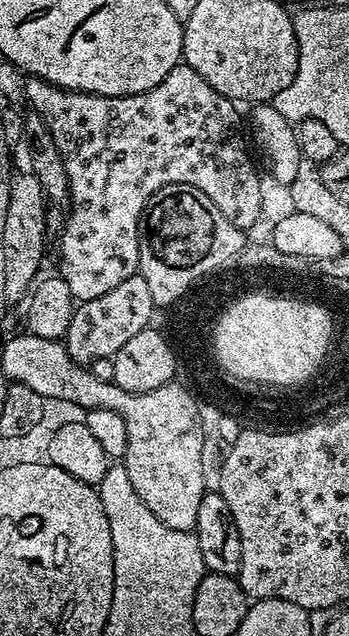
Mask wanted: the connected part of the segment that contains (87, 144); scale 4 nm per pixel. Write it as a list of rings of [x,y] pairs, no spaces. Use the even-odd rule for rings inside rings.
[[[187,64],[175,66],[162,80],[162,84],[158,84],[153,90],[147,90],[141,94],[131,94],[125,98],[107,98],[97,94],[87,94],[81,90],[63,90],[61,86],[52,86],[49,82],[43,82],[41,78],[34,77],[29,77],[25,81],[24,97],[27,104],[32,105],[31,109],[39,114],[46,124],[46,128],[52,134],[58,152],[62,156],[62,164],[68,181],[67,201],[72,202],[72,207],[68,210],[68,219],[64,222],[64,235],[60,238],[58,277],[66,280],[66,284],[70,284],[70,292],[77,303],[94,300],[98,296],[106,296],[106,292],[110,292],[110,288],[118,288],[118,284],[122,284],[122,280],[126,280],[131,274],[139,271],[140,218],[144,215],[144,209],[150,196],[154,196],[154,192],[158,192],[158,188],[170,184],[190,184],[194,188],[206,192],[206,196],[210,196],[210,200],[214,200],[214,204],[218,204],[222,216],[226,216],[226,220],[230,220],[230,224],[234,224],[245,232],[251,231],[251,226],[259,220],[260,205],[264,202],[264,194],[260,191],[260,178],[256,175],[256,166],[252,163],[251,156],[248,155],[248,146],[244,143],[243,132],[240,131],[240,114],[236,111],[239,110],[237,103],[222,96],[222,92],[210,88],[210,84],[206,84],[206,80],[202,80],[202,76],[198,76],[198,72],[194,72],[194,68],[190,68]]]

